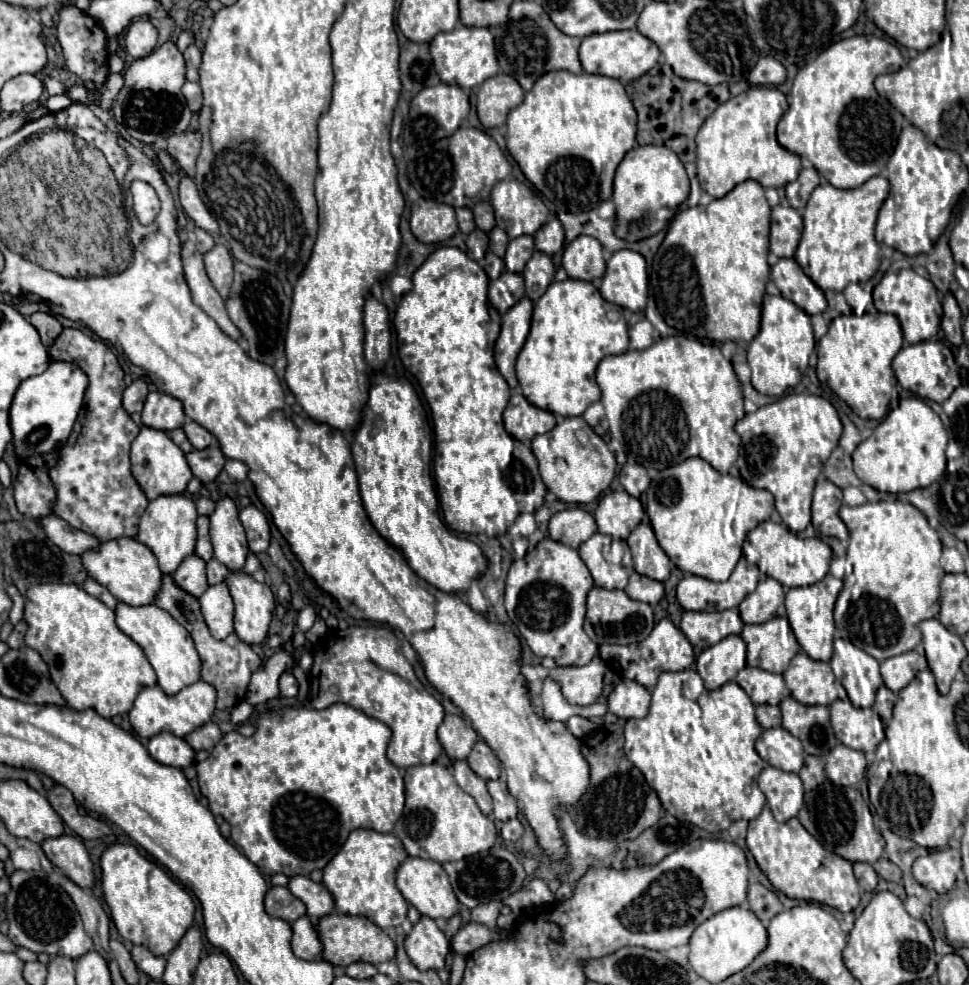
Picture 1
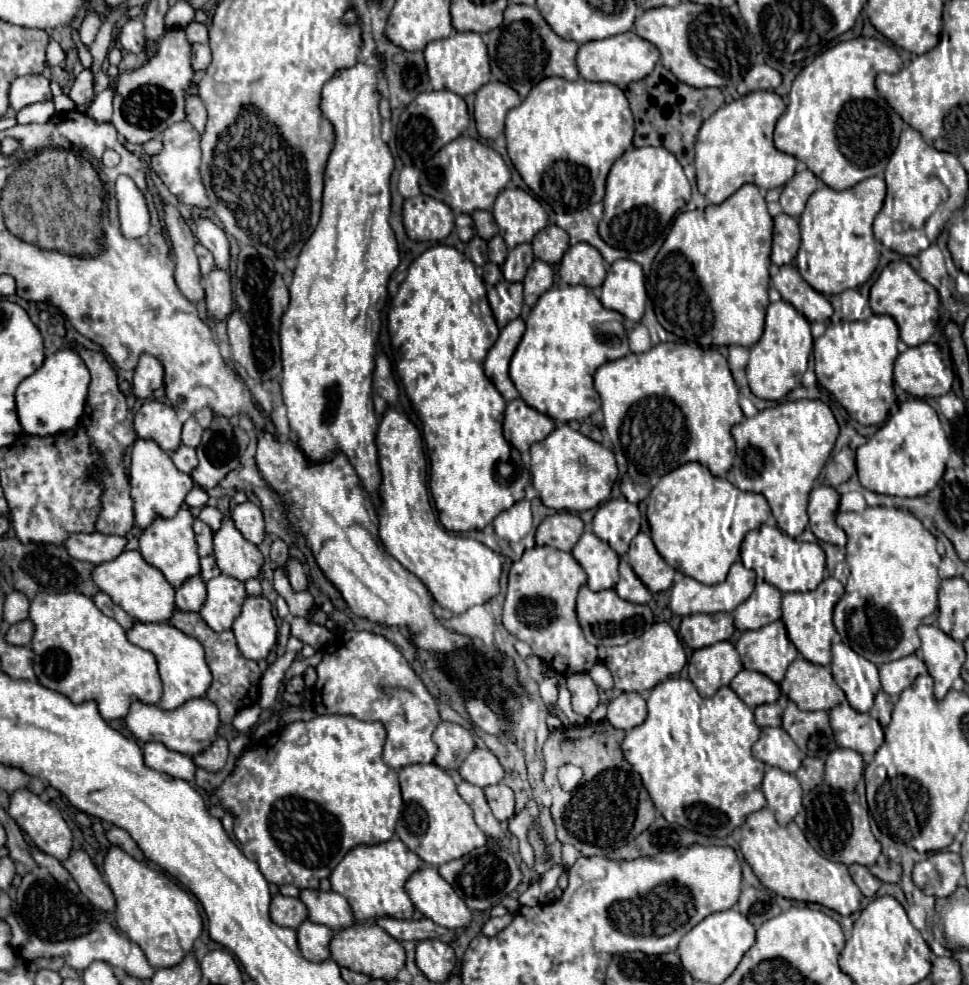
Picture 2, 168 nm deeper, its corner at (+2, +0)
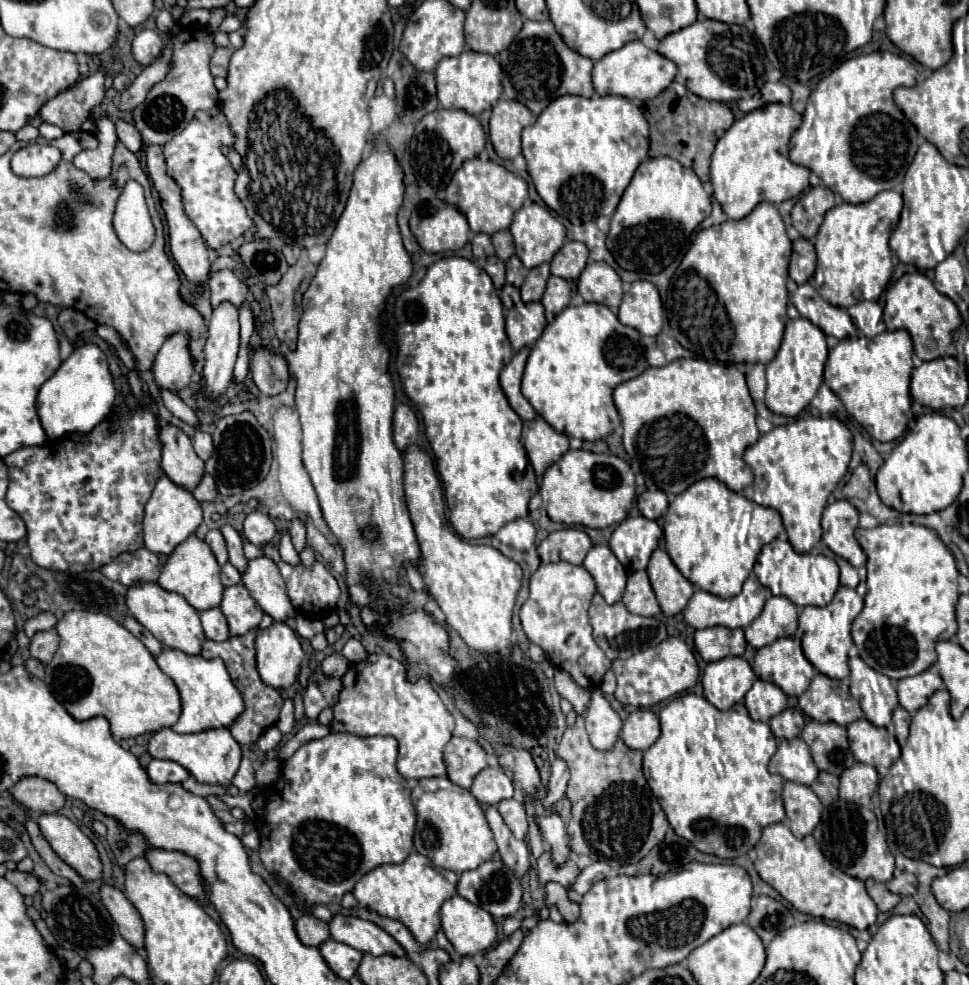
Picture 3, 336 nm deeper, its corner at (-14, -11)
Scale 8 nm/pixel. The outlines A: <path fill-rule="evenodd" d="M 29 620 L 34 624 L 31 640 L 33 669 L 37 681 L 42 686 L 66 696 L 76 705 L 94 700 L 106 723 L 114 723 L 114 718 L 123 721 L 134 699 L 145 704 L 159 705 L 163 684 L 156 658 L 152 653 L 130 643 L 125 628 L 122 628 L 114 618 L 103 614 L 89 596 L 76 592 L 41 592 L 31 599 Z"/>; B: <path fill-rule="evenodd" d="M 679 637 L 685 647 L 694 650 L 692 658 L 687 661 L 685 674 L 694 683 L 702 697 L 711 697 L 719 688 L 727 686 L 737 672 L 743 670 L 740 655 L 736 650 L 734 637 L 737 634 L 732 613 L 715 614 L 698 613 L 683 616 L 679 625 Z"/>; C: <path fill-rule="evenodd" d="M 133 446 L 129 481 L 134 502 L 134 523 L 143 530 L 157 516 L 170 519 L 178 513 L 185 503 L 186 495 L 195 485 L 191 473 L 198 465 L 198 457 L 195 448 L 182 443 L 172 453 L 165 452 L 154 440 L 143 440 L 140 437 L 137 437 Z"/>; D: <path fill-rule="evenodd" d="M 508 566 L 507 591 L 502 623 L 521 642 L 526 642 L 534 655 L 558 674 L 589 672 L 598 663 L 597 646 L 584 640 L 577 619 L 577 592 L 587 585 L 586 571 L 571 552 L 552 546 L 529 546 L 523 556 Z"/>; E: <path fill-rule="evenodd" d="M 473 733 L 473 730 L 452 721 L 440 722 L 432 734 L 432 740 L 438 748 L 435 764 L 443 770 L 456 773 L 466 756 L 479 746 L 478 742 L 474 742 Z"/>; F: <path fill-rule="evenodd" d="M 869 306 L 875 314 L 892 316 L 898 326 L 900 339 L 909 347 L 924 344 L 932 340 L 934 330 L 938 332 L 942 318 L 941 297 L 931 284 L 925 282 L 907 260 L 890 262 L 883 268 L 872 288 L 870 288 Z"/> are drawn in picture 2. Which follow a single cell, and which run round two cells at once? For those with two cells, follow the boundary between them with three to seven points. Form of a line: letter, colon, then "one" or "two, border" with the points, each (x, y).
A: one
B: two, border (731, 641), (716, 641), (710, 645), (699, 647), (694, 651)
C: two, border (170, 453), (171, 461), (180, 470), (190, 475)
D: one
E: one
F: one

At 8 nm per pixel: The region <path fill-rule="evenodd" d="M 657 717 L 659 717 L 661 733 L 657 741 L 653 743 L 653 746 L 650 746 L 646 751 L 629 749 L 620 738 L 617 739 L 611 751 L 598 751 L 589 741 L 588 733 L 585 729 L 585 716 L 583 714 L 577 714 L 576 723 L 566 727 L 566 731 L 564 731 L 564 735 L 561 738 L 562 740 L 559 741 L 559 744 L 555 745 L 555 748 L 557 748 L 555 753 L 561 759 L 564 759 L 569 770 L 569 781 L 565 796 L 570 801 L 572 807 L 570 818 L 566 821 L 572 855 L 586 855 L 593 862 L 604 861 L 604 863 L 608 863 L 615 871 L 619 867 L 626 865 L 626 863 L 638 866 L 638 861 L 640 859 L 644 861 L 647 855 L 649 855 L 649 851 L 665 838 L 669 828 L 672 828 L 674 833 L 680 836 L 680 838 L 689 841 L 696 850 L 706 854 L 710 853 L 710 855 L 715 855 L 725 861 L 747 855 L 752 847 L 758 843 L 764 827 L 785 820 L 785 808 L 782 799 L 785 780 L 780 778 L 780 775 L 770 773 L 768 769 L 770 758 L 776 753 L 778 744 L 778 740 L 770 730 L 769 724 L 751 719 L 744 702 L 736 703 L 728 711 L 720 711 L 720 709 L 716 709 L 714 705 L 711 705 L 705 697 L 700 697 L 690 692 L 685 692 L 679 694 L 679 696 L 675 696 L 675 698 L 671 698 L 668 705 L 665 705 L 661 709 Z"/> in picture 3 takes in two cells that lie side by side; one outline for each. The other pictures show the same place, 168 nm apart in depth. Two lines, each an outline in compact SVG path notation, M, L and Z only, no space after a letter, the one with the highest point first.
M690 692L671 698L668 705L661 709L657 717L659 717L661 733L657 741L653 743L653 746L643 751L643 773L652 794L657 797L657 801L660 807L662 807L664 814L666 814L668 823L671 825L674 833L680 836L680 838L689 841L696 850L706 854L710 853L710 855L715 855L725 861L747 855L752 847L758 843L764 827L785 820L785 808L782 799L785 780L780 778L780 775L770 773L768 769L770 758L776 753L778 744L778 740L770 730L769 724L751 719L744 702L736 703L728 711L720 711L720 709L716 709L714 705L711 705L705 697L700 697Z
M577 714L576 723L566 727L562 740L555 745L555 753L567 763L569 781L565 796L571 803L572 811L566 821L572 855L586 855L593 862L604 861L613 870L627 864L638 866L637 863L644 861L649 851L656 847L667 835L671 825L657 797L652 794L643 773L643 751L632 750L622 741L617 742L609 752L598 751L591 745L588 733L585 729L585 716Z

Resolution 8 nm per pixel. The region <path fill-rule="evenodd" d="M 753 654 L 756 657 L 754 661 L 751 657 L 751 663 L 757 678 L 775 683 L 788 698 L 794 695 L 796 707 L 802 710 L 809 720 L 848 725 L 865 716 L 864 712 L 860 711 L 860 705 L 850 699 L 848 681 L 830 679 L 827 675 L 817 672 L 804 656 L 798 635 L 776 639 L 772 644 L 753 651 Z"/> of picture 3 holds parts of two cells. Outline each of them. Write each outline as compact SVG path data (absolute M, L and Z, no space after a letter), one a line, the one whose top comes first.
M798 635L776 639L772 644L753 651L753 654L756 657L754 657L754 661L751 657L751 663L757 678L775 683L788 698L792 698L792 695L794 695L794 699L800 698L808 690L816 670L804 656Z
M817 671L808 690L800 698L795 699L795 705L804 712L806 718L820 723L834 722L838 725L848 725L865 716L864 712L860 711L860 705L850 699L848 681L830 679Z

